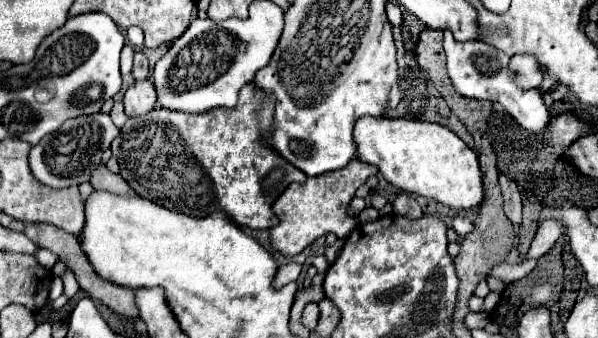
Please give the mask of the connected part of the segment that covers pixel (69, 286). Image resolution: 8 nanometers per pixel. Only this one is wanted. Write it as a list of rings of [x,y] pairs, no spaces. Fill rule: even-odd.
[[[70,269],[62,275],[62,281],[64,281],[64,295],[74,297],[80,287],[78,287],[78,281],[76,281],[76,277],[74,277],[74,273]]]

